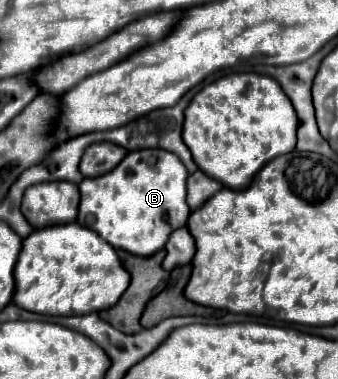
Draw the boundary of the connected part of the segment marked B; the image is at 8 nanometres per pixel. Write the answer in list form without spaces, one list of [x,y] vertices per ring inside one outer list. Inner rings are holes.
[[[135,150],[129,152],[117,168],[97,178],[85,178],[79,184],[81,206],[77,222],[97,232],[113,248],[127,250],[137,256],[151,256],[161,250],[169,234],[189,220],[187,196],[187,168],[167,150]],[[155,156],[157,164],[149,166],[147,160]]]

